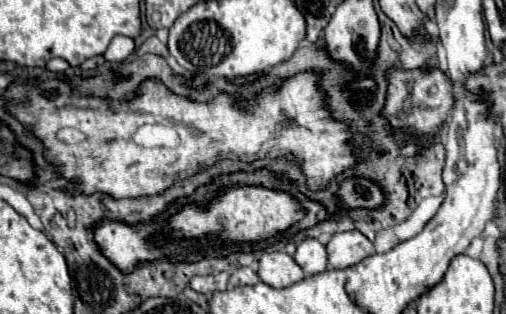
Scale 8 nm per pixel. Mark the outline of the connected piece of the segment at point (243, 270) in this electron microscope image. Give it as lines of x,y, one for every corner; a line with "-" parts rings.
238,267
232,273
232,277
230,277
230,283
232,285
254,285
258,281
260,281
258,273
254,269
250,269
250,267

